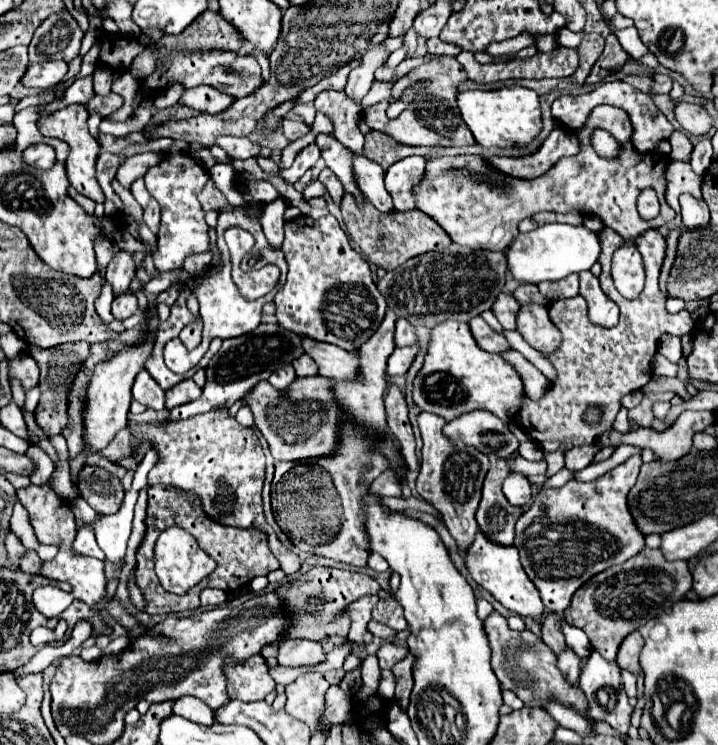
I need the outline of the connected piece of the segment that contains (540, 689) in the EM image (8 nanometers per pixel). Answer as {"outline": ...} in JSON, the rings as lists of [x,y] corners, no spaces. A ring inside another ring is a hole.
{"outline":[[[493,611],[485,621],[485,633],[489,637],[491,649],[493,649],[493,671],[501,683],[503,689],[513,691],[527,707],[537,707],[547,701],[547,697],[557,697],[557,701],[563,701],[563,705],[575,705],[579,713],[587,713],[587,699],[583,693],[579,693],[577,685],[571,685],[565,677],[561,677],[557,667],[557,655],[541,641],[541,637],[533,635],[531,631],[513,631],[507,625],[507,619]],[[511,653],[517,657],[517,661],[511,663]]]}

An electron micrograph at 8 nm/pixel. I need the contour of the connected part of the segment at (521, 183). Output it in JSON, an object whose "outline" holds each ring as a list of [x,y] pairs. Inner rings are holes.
{"outline":[[[599,105],[593,109],[593,113],[587,119],[587,125],[575,133],[577,139],[581,141],[581,153],[575,157],[563,157],[553,169],[549,169],[543,177],[525,181],[525,179],[515,179],[515,177],[507,177],[497,173],[495,169],[491,169],[483,157],[477,155],[457,155],[457,157],[437,157],[437,159],[429,159],[427,163],[427,171],[423,181],[415,187],[415,199],[417,205],[423,213],[427,213],[429,217],[433,217],[451,237],[453,243],[457,245],[467,245],[471,249],[487,249],[487,251],[503,251],[511,245],[511,241],[519,235],[519,221],[523,221],[529,215],[541,213],[541,211],[557,211],[557,213],[567,213],[567,211],[579,211],[583,215],[599,215],[605,227],[615,229],[623,239],[625,239],[625,247],[617,249],[617,253],[613,255],[613,281],[617,291],[627,297],[627,299],[635,299],[639,297],[639,293],[643,291],[645,285],[645,271],[643,271],[643,261],[639,251],[633,245],[633,239],[639,237],[643,231],[647,229],[657,229],[659,225],[665,225],[669,221],[673,221],[675,211],[665,203],[665,167],[667,167],[667,159],[659,153],[637,153],[631,145],[631,121],[627,117],[627,113],[623,113],[623,109],[611,107],[611,105]],[[595,129],[605,129],[609,131],[615,141],[619,143],[619,155],[605,159],[599,157],[591,145],[591,135]],[[651,187],[657,191],[659,203],[661,203],[661,213],[651,219],[651,221],[643,221],[637,213],[637,197],[639,193]]]}

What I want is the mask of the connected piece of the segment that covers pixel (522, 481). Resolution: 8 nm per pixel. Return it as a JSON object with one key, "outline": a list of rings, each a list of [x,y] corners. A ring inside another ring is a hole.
{"outline":[[[511,473],[503,481],[503,493],[511,505],[525,505],[531,501],[531,485],[521,473]]]}

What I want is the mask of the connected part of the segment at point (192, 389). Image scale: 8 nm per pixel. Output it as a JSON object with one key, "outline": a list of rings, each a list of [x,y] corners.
{"outline":[[[185,379],[179,385],[173,385],[171,389],[165,391],[165,407],[173,409],[177,405],[189,403],[201,395],[201,389],[195,385],[193,379]]]}

